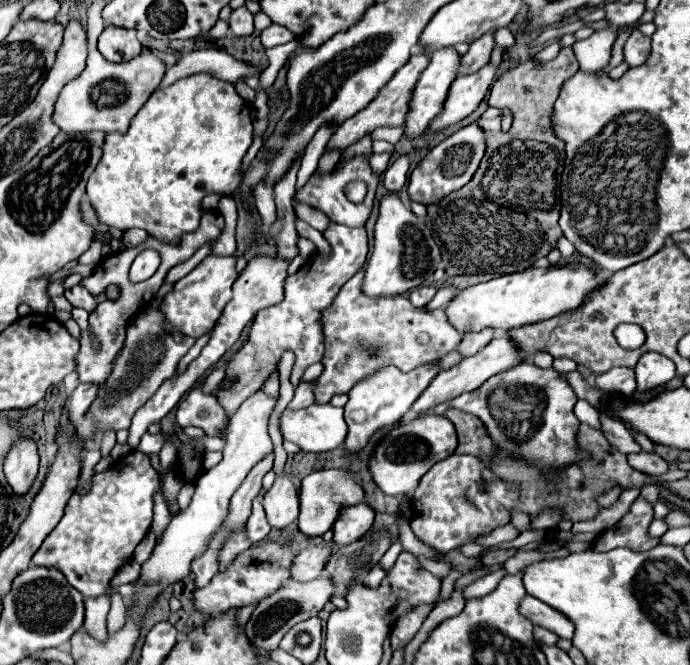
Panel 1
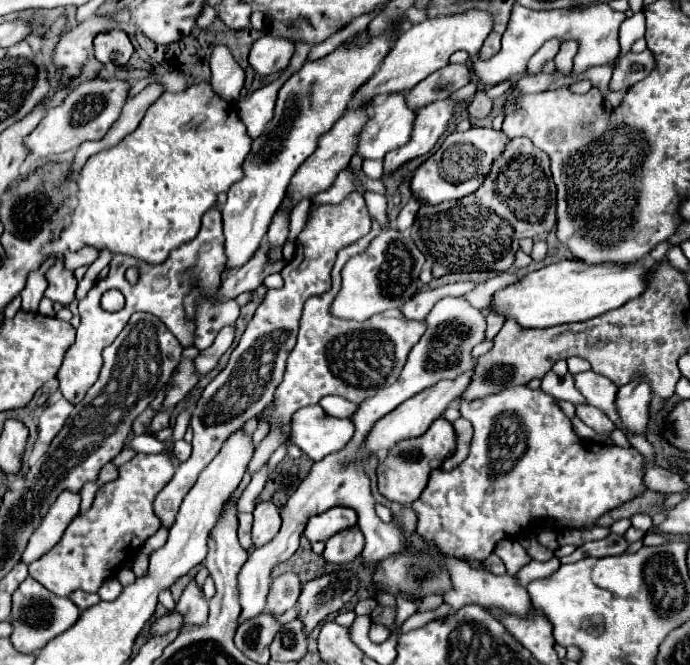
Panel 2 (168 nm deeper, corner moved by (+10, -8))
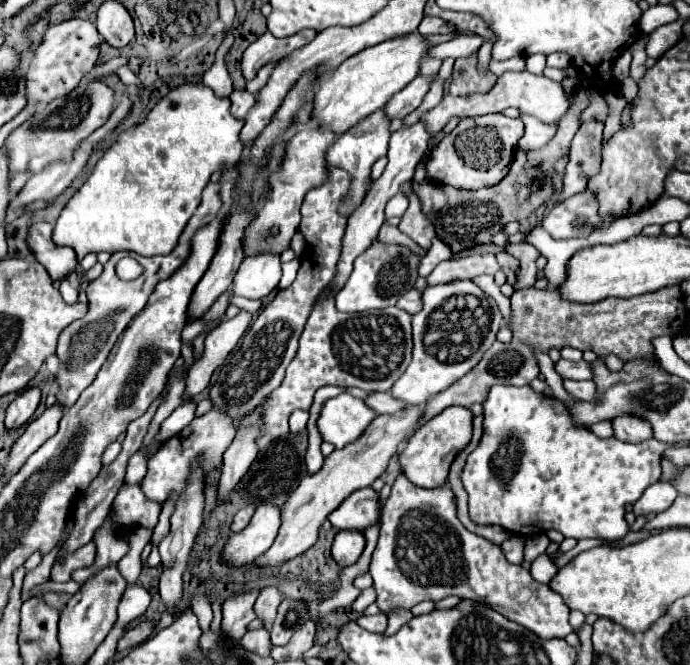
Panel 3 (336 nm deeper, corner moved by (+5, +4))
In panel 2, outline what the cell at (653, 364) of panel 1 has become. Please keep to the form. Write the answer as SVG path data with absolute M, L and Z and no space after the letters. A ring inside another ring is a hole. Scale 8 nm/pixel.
M636 376L630 384L618 390L618 414L626 430L634 434L644 434L648 424L648 406L652 400L650 382L646 376Z

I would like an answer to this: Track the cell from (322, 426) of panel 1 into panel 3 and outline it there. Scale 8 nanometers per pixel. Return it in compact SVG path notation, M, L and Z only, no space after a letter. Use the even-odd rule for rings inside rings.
M339 394L325 402L317 426L323 440L331 442L335 448L343 448L357 440L373 418L375 412L371 412L363 400L351 394Z

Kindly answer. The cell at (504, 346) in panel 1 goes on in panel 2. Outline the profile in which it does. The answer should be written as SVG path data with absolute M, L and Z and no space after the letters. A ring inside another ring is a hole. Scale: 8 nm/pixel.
M470 370L470 372L462 372L462 376L456 376L454 380L442 380L442 382L438 382L438 384L434 384L434 386L430 386L430 388L426 388L426 392L418 392L418 396L412 396L410 400L406 400L404 404L400 404L394 412L390 412L390 414L386 414L382 420L378 420L376 422L376 426L370 430L370 434L368 434L368 438L366 438L366 446L368 446L368 450L370 450L370 454L376 454L376 452L386 452L386 450L390 450L398 440L404 440L404 438L414 438L414 436L422 436L426 430L428 430L428 426L454 402L454 400L458 400L458 396L462 396L462 392L466 390L466 384L470 384L470 374L472 374L474 370Z

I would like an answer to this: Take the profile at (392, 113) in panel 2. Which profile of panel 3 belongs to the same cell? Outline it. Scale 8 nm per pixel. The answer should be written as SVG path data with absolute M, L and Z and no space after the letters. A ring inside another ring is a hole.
M383 110L375 112L373 116L367 116L365 120L361 120L355 128L351 128L349 132L345 132L343 136L339 136L331 146L329 150L325 152L325 162L329 166L335 166L335 168L343 168L345 172L351 174L351 188L347 190L345 198L343 198L343 204L339 208L339 212L343 216L349 216L351 212L355 212L353 208L359 208L359 204L363 202L365 194L367 194L367 188L371 184L371 166L375 160L383 158L387 154L387 144L389 144L389 118L385 116Z

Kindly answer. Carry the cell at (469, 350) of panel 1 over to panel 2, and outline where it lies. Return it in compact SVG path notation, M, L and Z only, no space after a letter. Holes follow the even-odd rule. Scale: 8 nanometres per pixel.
M490 314L486 320L488 320L488 328L486 328L486 342L488 342L498 334L498 330L504 324L504 320L502 320L502 316L496 316L496 314Z

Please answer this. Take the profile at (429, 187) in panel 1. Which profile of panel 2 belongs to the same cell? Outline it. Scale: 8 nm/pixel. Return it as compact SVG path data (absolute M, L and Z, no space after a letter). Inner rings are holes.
M470 128L468 132L452 132L450 136L446 136L436 154L432 154L416 168L410 180L412 198L420 204L434 206L444 200L458 200L462 196L468 196L482 184L482 178L490 172L490 164L504 150L506 142L508 138L492 128Z

